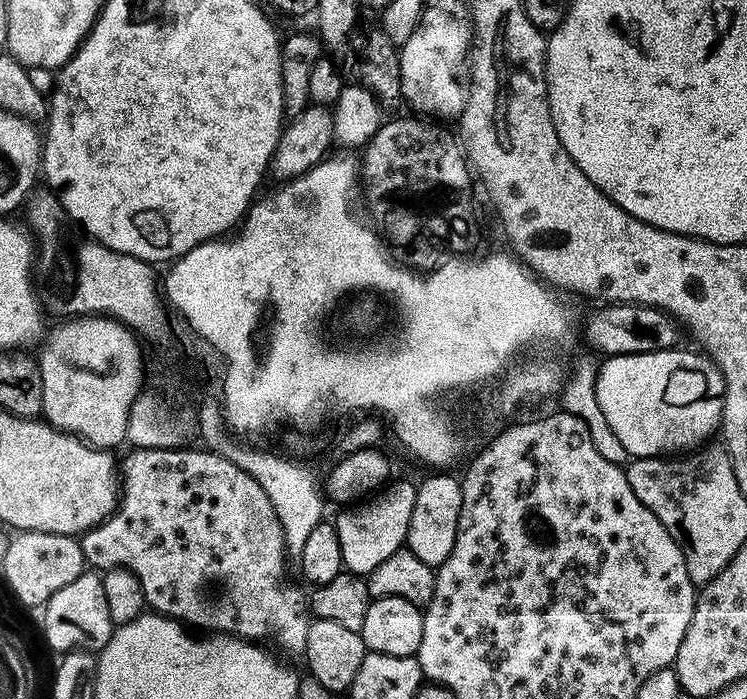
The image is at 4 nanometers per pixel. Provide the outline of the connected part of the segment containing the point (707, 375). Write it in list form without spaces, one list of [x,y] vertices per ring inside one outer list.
[[[677,346],[675,348],[667,348],[666,350],[658,350],[657,352],[646,353],[630,353],[626,355],[607,357],[599,365],[596,375],[595,394],[598,404],[602,409],[603,417],[606,422],[609,422],[610,428],[619,442],[627,450],[629,457],[640,459],[646,456],[663,456],[667,457],[669,454],[680,454],[685,450],[696,450],[701,447],[712,435],[717,435],[718,429],[721,427],[722,419],[724,417],[724,375],[720,369],[716,367],[713,360],[708,359],[703,351],[695,350],[696,352],[687,352],[684,346]]]

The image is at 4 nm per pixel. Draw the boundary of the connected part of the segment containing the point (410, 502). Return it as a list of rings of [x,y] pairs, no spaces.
[[[396,480],[384,485],[375,494],[345,507],[340,517],[334,520],[336,533],[338,534],[338,546],[342,546],[342,558],[347,571],[356,573],[357,576],[367,578],[381,562],[386,562],[390,554],[394,554],[399,548],[405,547],[410,530],[410,514],[414,514],[414,498],[416,497],[416,484],[408,480]]]

